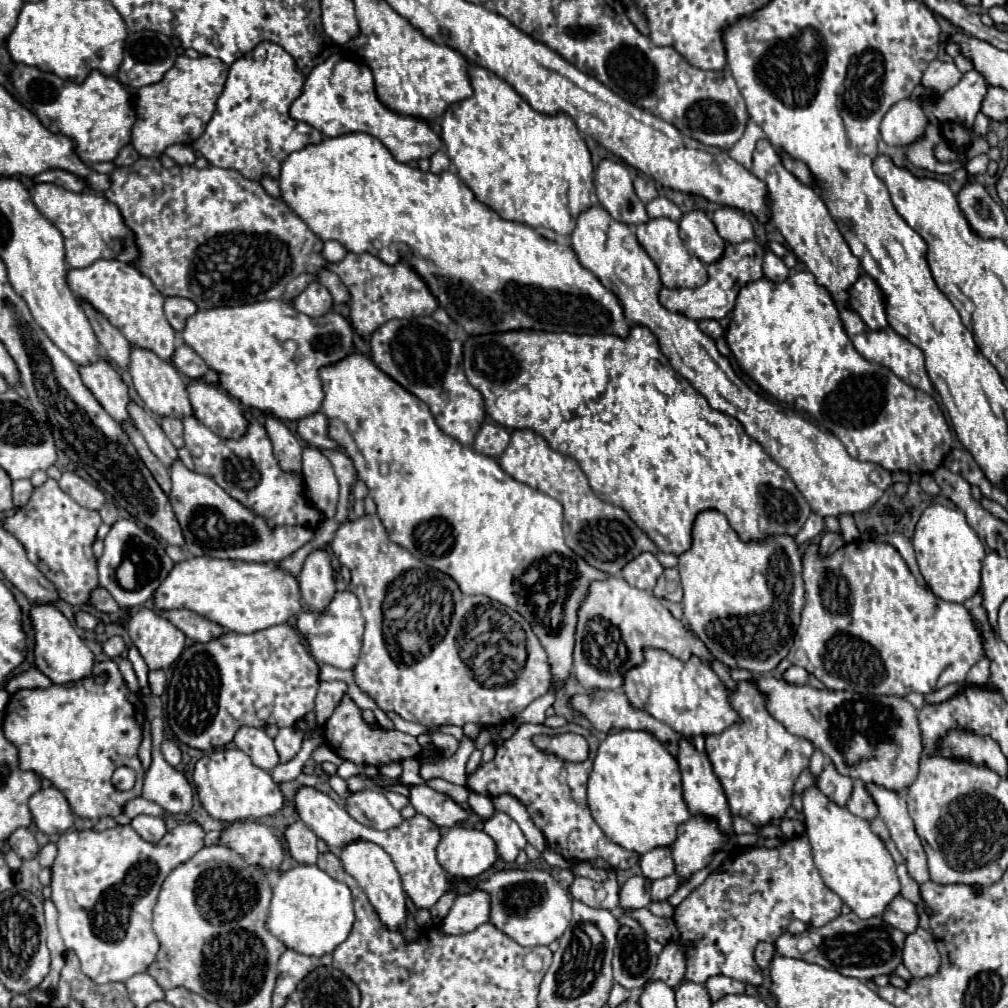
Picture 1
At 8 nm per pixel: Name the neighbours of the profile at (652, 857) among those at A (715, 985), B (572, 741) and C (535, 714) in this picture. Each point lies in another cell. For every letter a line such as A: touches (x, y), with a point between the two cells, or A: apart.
A: apart
B: apart
C: apart

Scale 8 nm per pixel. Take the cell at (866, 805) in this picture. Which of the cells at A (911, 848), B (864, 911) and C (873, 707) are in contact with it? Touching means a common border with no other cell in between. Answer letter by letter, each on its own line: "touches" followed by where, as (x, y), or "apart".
A: touches (872, 799)
B: touches (856, 815)
C: touches (859, 779)

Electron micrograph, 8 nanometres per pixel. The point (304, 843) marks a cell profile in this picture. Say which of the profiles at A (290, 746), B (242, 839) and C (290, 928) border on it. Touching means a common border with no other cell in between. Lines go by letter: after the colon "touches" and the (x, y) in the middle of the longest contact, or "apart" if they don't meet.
A: apart
B: touches (285, 846)
C: touches (307, 864)

